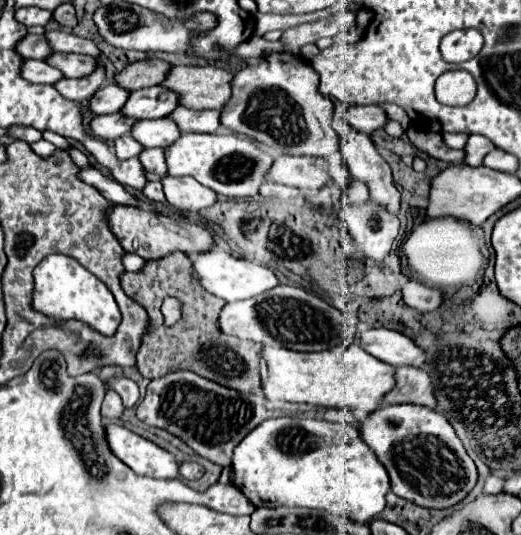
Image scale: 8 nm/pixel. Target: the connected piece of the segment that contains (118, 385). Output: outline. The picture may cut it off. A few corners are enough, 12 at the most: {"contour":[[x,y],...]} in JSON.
{"contour":[[113,378],[113,388],[123,406],[133,406],[139,400],[139,388],[129,378]]}

